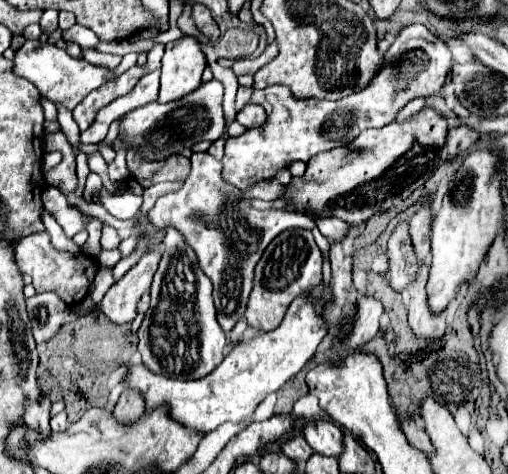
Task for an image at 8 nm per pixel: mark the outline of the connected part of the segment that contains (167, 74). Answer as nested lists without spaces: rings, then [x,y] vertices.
[[[181,36],[165,44],[161,72],[159,102],[171,102],[193,92],[201,84],[201,74],[205,70],[205,54],[193,36]]]

